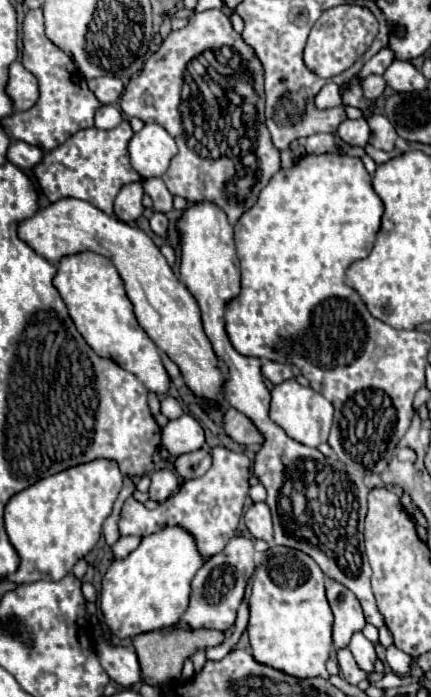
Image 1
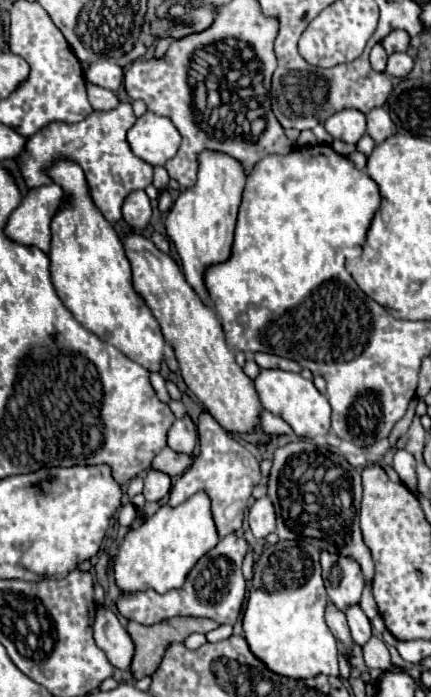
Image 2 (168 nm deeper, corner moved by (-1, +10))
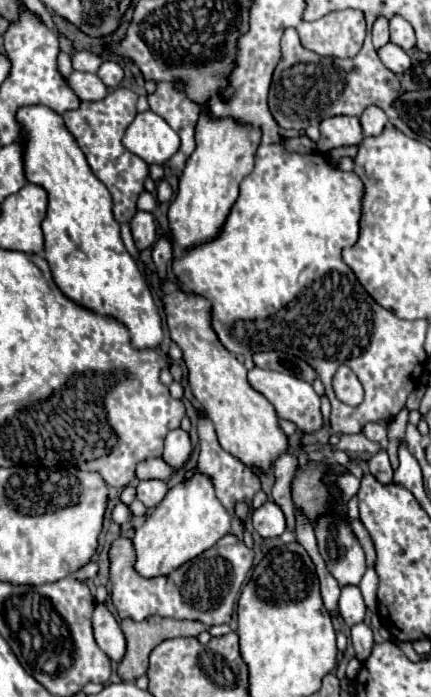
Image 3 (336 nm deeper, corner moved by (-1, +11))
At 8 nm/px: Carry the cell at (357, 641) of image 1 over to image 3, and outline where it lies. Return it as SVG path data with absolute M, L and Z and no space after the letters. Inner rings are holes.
M356 586L352 588L342 588L340 596L340 614L348 626L364 622L366 616L366 604L360 596L360 590Z

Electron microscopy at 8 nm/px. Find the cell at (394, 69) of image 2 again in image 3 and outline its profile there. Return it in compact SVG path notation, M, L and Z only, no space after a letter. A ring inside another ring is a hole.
M388 42L384 48L380 48L380 52L378 52L378 56L380 56L380 60L384 62L384 66L388 68L388 70L392 70L394 74L404 74L408 68L410 68L410 58L408 58L408 54L400 48L400 46L396 46L396 44L392 44L392 42Z

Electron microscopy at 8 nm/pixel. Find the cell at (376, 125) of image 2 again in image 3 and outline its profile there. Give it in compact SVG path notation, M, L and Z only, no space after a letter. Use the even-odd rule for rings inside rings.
M368 106L364 110L364 114L360 116L360 124L362 124L364 136L378 136L384 130L384 126L388 124L388 118L386 118L382 108Z

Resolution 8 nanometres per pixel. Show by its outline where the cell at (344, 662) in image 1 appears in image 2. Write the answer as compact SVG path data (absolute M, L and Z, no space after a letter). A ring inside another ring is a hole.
M328 601L328 605L326 605L326 625L330 627L332 635L344 643L344 647L350 647L352 637L350 637L350 629L346 623L346 615L340 613L340 609L336 609L336 605L332 605L332 601Z

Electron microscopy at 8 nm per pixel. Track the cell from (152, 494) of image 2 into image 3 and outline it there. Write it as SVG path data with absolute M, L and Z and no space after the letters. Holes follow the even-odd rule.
M140 480L136 490L138 490L138 494L136 494L138 500L142 500L146 508L154 508L166 496L168 486L164 480Z

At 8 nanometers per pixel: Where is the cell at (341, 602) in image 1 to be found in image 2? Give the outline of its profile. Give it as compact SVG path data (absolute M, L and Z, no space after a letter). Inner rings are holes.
M320 551L320 565L328 597L340 611L346 611L348 605L360 601L366 583L360 565L356 565L352 557L340 557L338 553Z

